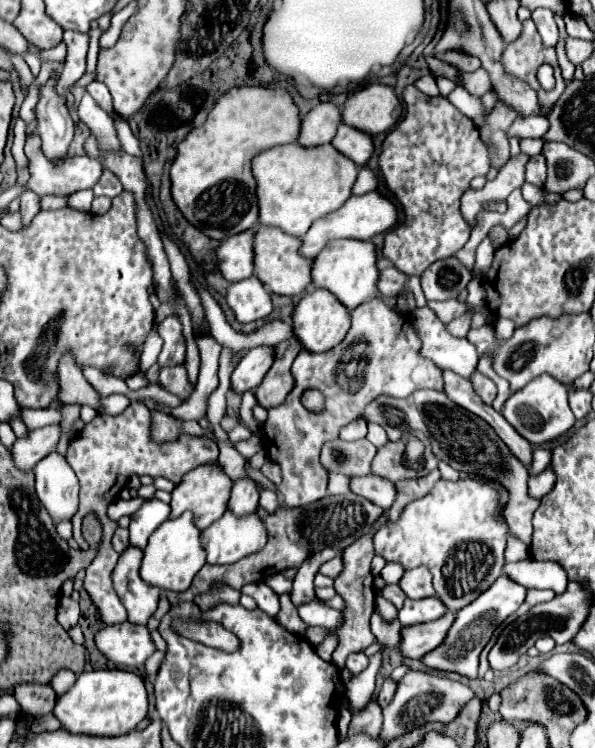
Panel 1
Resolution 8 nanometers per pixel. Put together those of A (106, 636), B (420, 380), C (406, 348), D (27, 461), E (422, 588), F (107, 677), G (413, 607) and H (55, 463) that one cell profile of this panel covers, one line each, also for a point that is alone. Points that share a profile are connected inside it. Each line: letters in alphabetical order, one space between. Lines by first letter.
A
B C
D
E
F
G
H

